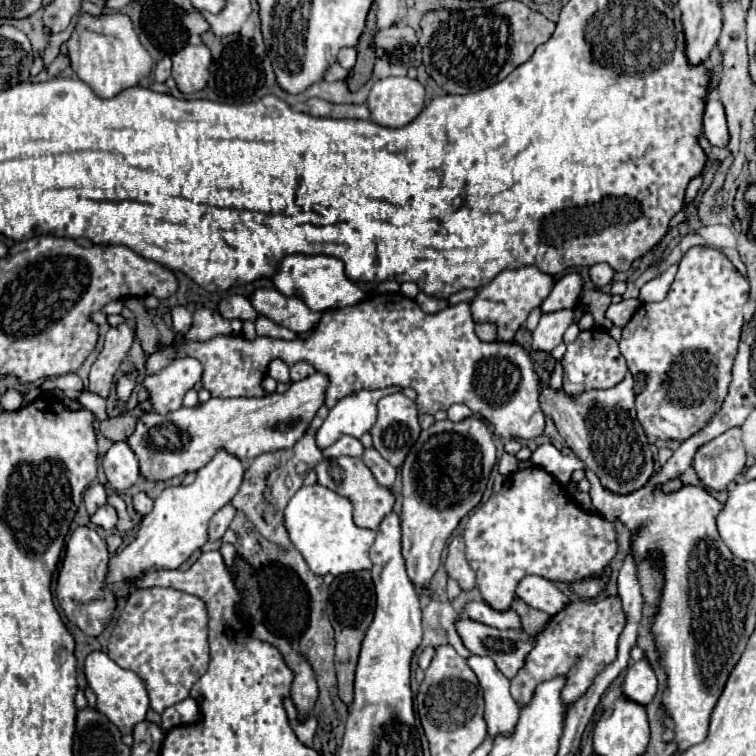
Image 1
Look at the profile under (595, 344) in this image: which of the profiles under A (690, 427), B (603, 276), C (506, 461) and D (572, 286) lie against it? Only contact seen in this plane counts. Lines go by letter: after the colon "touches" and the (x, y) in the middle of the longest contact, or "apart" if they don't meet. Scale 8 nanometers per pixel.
A: touches (622, 355)
B: apart
C: apart
D: apart

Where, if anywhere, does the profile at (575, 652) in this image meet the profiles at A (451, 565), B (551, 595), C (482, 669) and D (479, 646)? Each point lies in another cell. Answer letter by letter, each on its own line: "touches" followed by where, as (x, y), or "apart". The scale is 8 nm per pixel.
A: apart
B: touches (560, 611)
C: touches (511, 695)
D: touches (525, 658)

